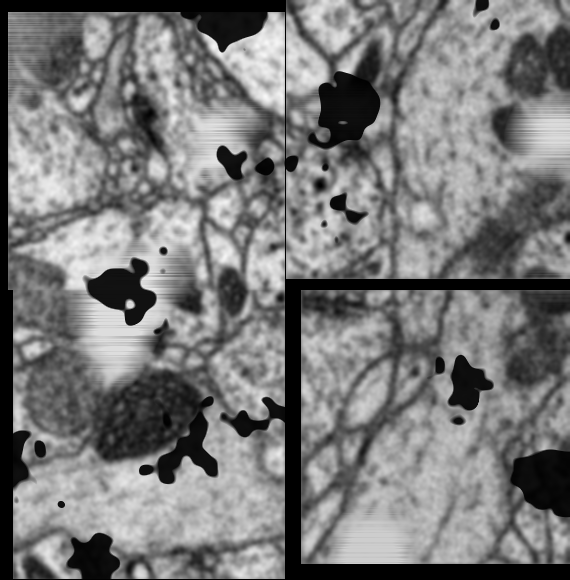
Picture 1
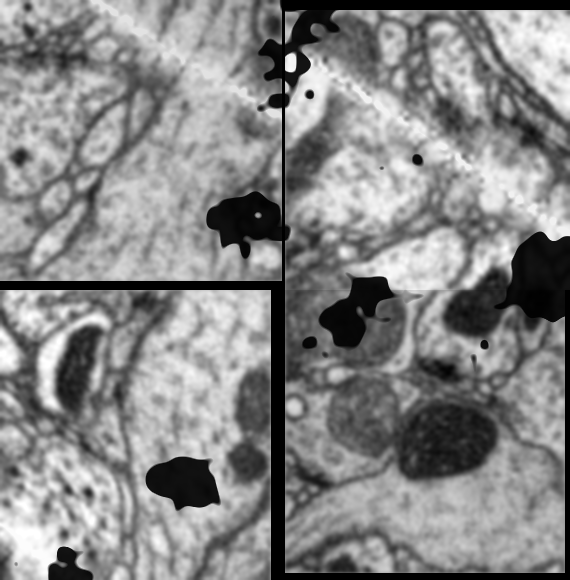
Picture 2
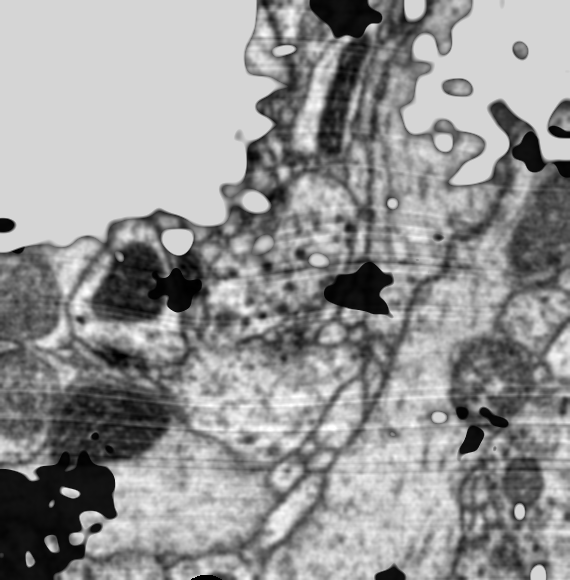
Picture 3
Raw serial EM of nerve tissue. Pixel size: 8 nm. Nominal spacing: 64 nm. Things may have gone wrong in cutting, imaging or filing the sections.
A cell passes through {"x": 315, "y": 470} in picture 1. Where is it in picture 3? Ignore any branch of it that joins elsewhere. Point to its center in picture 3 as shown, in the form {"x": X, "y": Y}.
{"x": 284, "y": 475}

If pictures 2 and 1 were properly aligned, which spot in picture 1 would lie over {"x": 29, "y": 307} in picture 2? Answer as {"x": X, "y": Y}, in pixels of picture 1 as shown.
{"x": 324, "y": 14}

